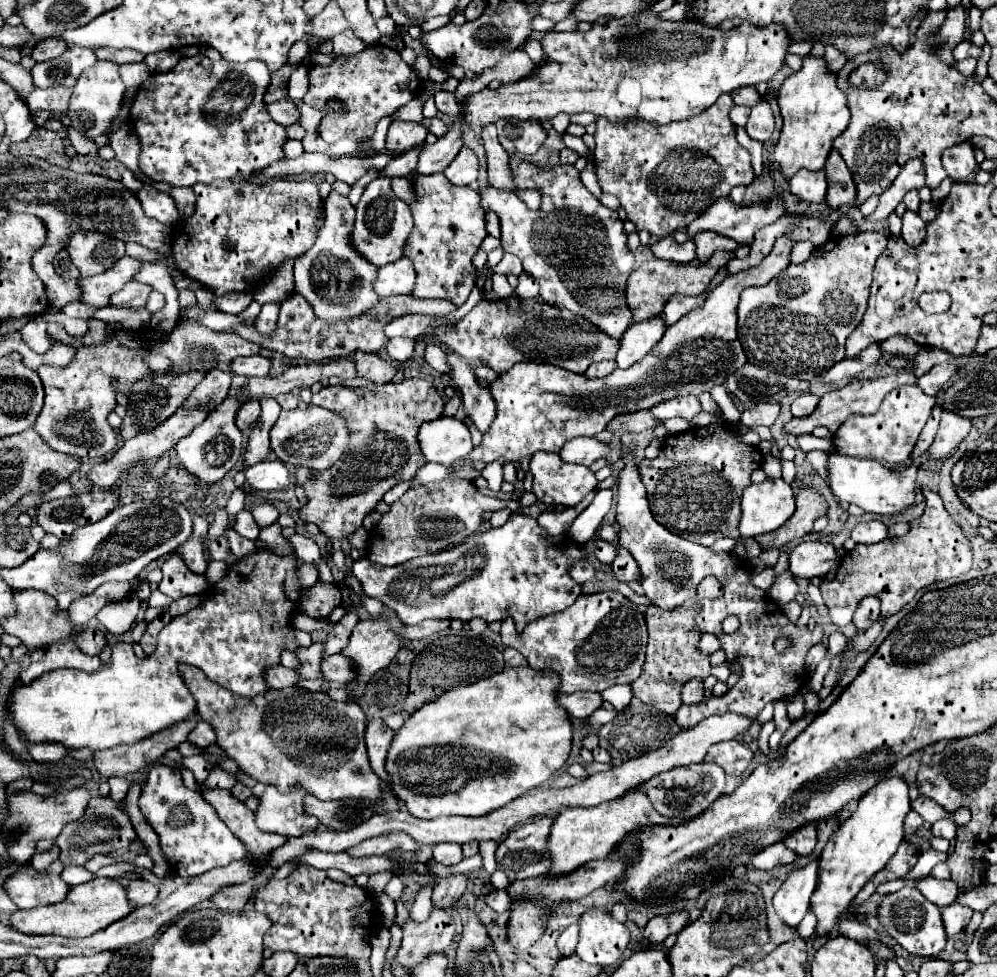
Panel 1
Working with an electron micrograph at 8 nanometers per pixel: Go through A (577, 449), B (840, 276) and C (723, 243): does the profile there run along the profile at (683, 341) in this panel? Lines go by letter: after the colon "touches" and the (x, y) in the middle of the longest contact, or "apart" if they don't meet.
A: touches (575, 438)
B: touches (739, 302)
C: apart

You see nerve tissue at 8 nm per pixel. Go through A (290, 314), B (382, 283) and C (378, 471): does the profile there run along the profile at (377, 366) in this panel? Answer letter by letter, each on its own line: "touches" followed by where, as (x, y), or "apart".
A: touches (364, 351)
B: apart
C: touches (384, 383)

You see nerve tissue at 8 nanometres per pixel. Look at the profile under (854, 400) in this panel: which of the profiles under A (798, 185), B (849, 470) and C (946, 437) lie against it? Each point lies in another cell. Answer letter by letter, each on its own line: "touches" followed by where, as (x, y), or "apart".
A: apart
B: apart
C: apart

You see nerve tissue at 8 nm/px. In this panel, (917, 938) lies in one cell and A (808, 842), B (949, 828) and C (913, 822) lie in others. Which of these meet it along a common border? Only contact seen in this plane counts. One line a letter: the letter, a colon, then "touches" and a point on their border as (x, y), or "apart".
A: apart
B: apart
C: apart

